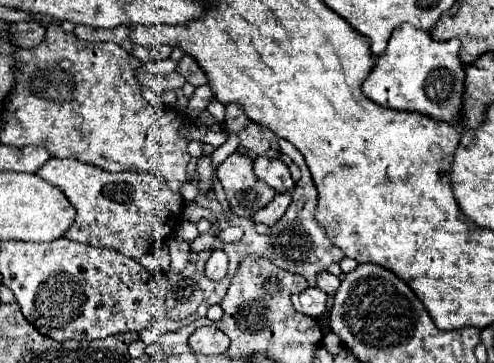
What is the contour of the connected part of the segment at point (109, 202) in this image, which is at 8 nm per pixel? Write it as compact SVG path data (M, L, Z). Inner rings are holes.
M51 157L37 175L59 187L77 209L75 223L65 233L67 239L93 247L109 247L131 259L139 259L155 243L169 239L173 225L183 213L183 197L173 193L163 177L149 173L109 173L77 159Z

